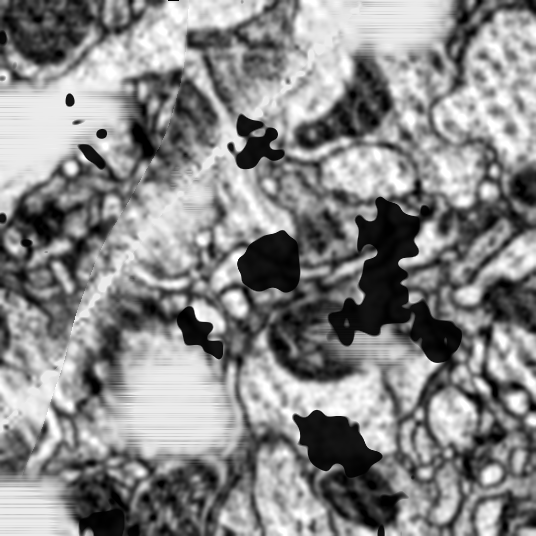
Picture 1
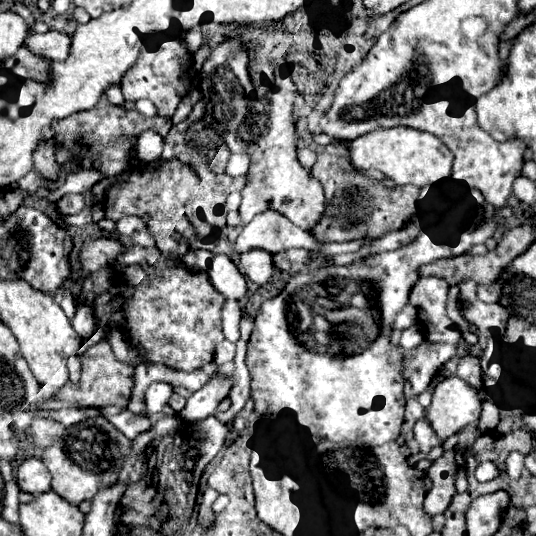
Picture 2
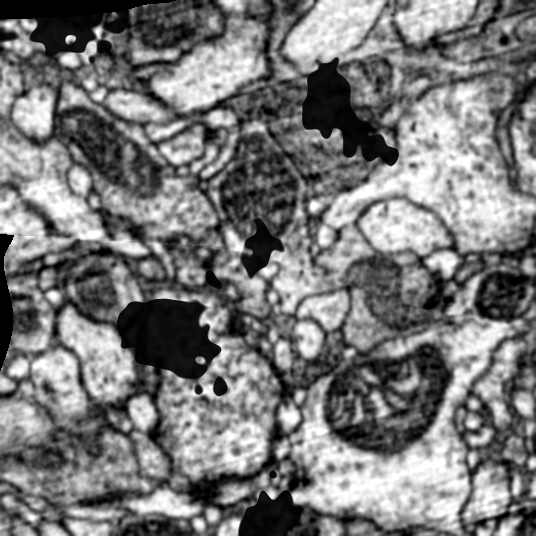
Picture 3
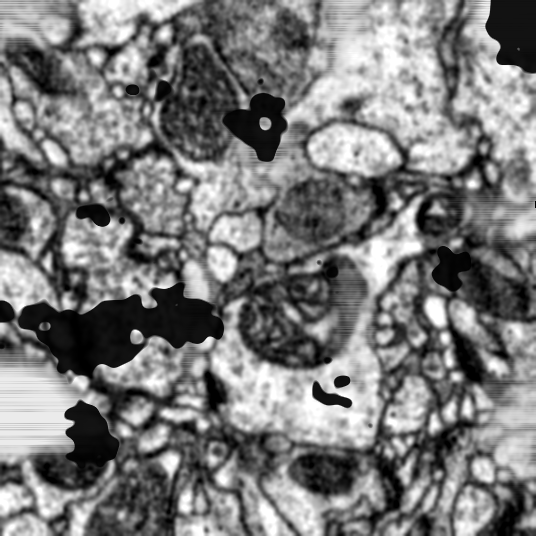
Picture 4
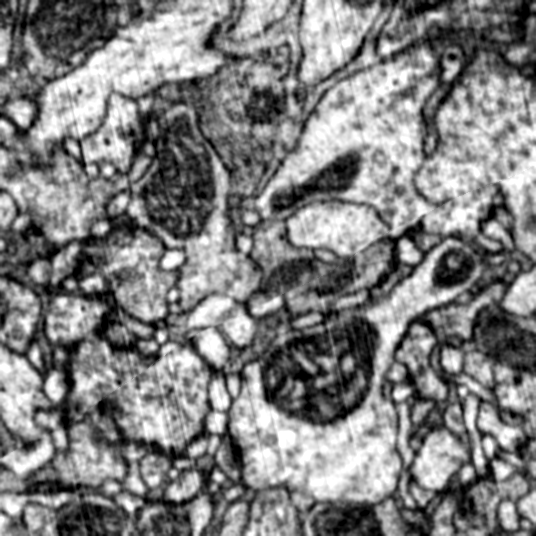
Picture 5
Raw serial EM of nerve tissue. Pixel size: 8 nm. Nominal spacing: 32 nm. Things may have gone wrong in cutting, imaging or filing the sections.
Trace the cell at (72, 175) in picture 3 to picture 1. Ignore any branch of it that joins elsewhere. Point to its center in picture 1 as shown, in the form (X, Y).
(13, 242)

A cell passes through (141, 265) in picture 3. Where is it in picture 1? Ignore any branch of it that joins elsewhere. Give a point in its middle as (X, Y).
(40, 278)

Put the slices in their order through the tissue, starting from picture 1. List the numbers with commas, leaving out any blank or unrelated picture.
1, 2, 5, 4, 3

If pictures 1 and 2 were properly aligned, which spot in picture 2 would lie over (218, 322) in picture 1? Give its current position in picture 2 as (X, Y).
(237, 286)

